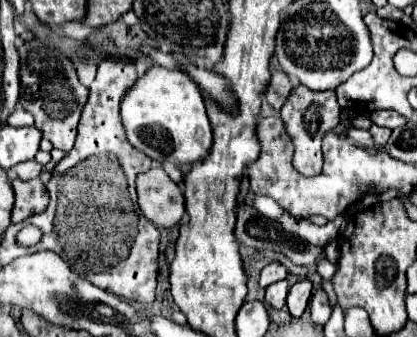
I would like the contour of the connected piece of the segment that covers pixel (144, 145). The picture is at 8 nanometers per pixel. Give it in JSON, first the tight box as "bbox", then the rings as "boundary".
{"bbox":[121,65,213,165],"boundary":[[[159,65],[151,67],[125,95],[121,103],[121,119],[131,145],[161,163],[193,165],[205,159],[213,145],[213,129],[201,89],[183,71],[169,71]]]}

